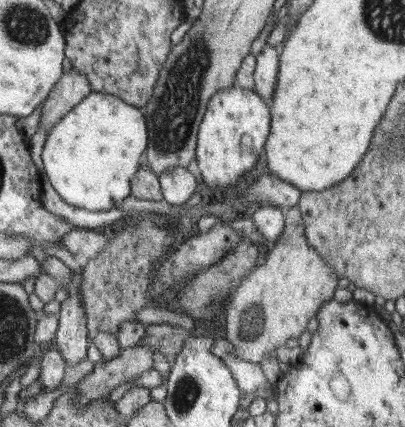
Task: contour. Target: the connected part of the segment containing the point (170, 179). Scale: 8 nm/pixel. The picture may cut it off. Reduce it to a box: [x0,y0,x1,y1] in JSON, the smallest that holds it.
[158,167,197,206]

